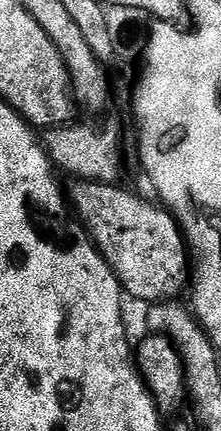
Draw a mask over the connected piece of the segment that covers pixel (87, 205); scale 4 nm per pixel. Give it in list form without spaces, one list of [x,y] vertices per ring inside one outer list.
[[[78,180],[74,185],[73,201],[71,197],[72,212],[79,218],[89,235],[89,240],[96,245],[105,262],[111,267],[122,290],[128,296],[130,293],[137,301],[176,302],[184,289],[186,292],[191,281],[191,253],[187,248],[185,235],[172,213],[156,200],[144,201],[143,198],[120,189],[121,185],[117,183],[100,184],[95,181]]]

